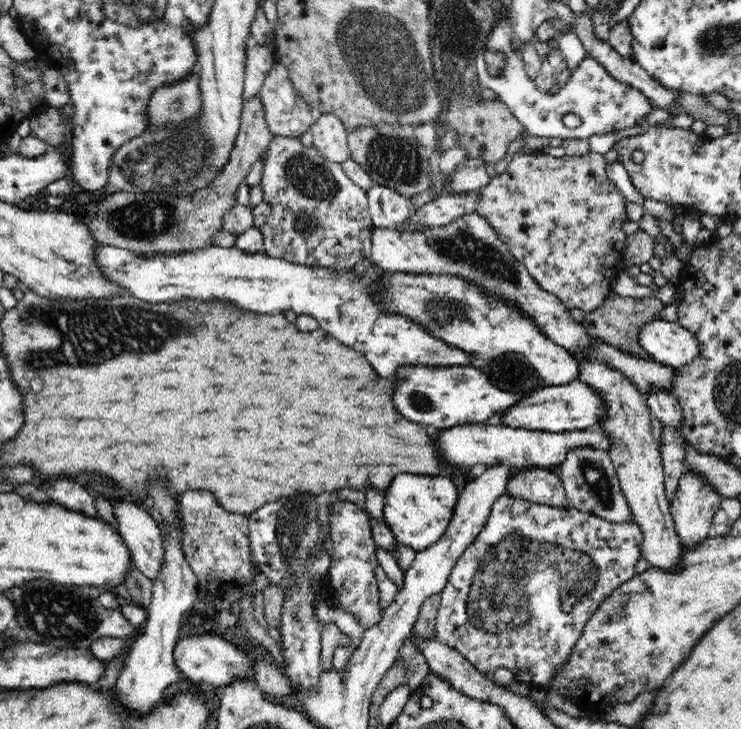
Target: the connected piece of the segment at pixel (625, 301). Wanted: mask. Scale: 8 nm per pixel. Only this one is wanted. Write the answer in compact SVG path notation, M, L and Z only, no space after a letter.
M654 291L648 297L642 298L618 296L613 293L605 301L600 308L596 308L596 310L584 315L581 323L586 332L590 333L593 338L599 338L622 352L627 352L638 358L650 358L646 350L638 342L638 333L643 324L664 318L663 311L666 309L666 305L655 297Z

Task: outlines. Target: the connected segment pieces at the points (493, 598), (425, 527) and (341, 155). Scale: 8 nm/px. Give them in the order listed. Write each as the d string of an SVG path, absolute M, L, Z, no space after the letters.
M504 494L494 502L486 524L482 526L475 541L458 558L446 586L441 590L441 602L435 620L437 640L454 648L466 658L482 675L492 675L498 668L508 668L514 673L516 680L536 687L550 686L550 679L570 660L570 652L582 634L588 619L597 611L598 605L622 583L636 574L636 563L640 560L644 535L636 521L612 523L596 515L579 511L575 508L553 507L550 505L528 502L509 494Z
M398 474L390 482L384 495L385 523L390 527L397 542L410 546L415 551L421 551L438 542L447 529L456 506L459 489L450 476Z
M322 113L309 128L313 135L313 145L324 160L333 163L346 162L350 159L346 127L332 113Z

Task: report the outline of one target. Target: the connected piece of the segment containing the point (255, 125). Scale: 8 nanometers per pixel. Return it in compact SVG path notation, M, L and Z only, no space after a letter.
M260 96L243 100L239 133L230 151L227 163L216 180L194 194L149 193L117 191L105 194L98 202L98 212L87 219L90 235L100 246L112 246L134 252L138 256L150 256L156 252L186 252L209 248L222 228L222 218L237 204L237 192L245 184L252 164L267 151L273 134L267 127Z

